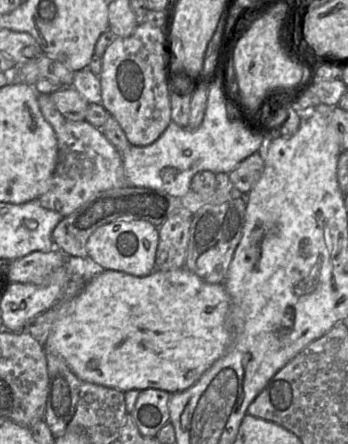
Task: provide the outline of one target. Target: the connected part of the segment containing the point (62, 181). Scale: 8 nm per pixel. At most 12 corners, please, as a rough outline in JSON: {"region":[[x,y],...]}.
{"region":[[39,94],[58,143],[43,208],[67,217],[99,192],[129,186],[101,129],[63,117]]}

